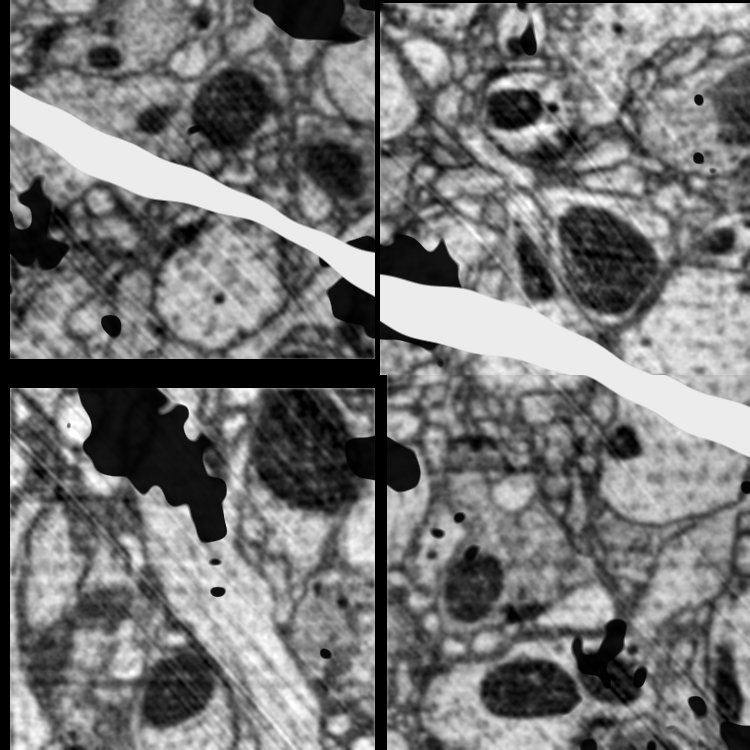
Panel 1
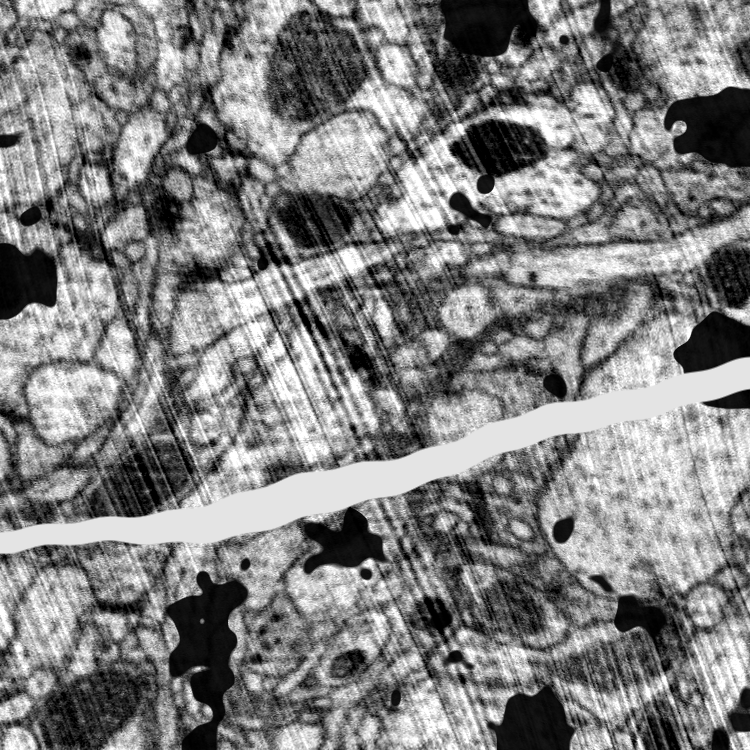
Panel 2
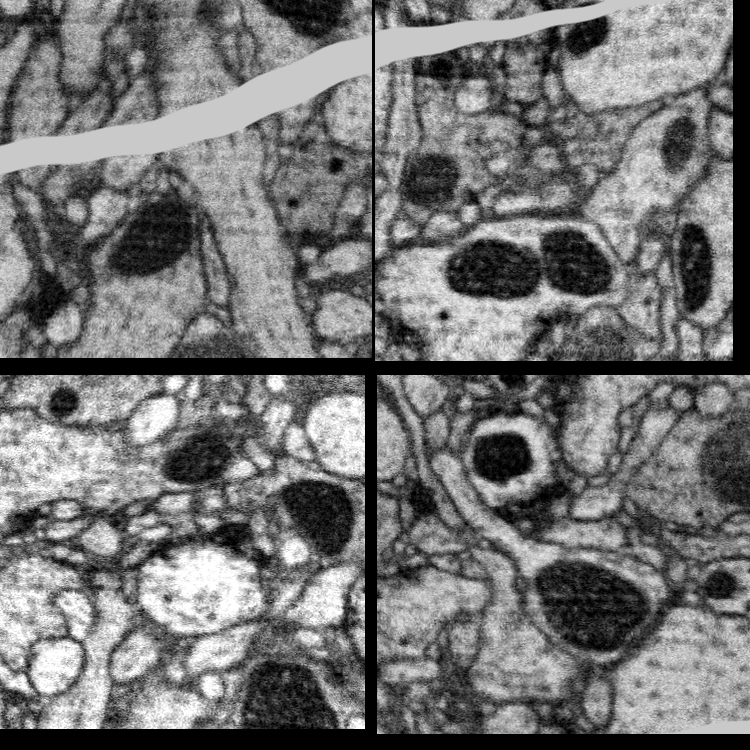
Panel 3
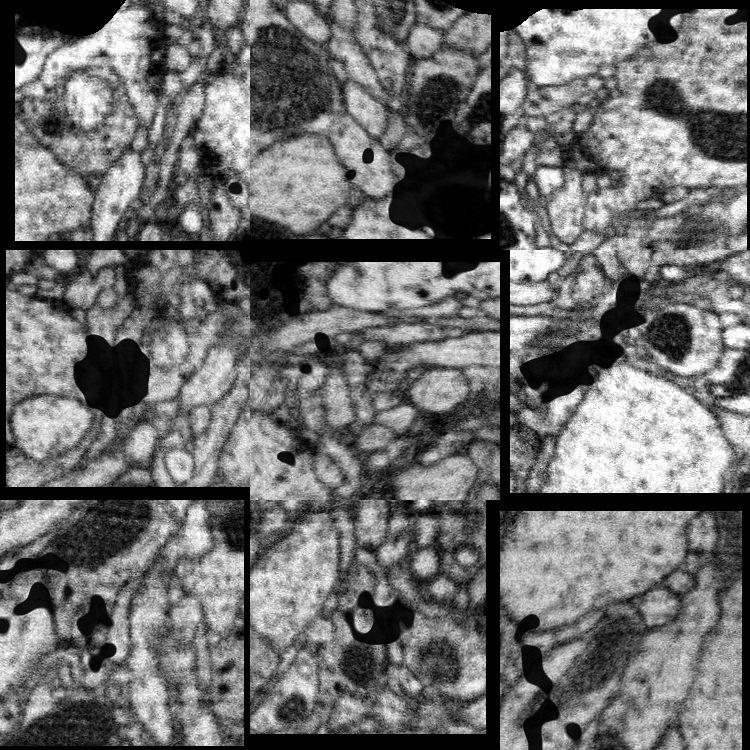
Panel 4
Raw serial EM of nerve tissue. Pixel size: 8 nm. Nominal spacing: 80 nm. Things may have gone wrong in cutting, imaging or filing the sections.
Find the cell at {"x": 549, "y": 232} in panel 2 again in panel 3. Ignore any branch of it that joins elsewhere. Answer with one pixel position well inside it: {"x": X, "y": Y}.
{"x": 608, "y": 533}

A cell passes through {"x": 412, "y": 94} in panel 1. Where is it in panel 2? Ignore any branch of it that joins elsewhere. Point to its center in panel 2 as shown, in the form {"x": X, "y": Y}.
{"x": 345, "y": 157}

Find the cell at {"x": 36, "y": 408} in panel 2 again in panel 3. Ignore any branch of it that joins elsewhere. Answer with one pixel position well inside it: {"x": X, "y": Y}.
{"x": 56, "y": 660}

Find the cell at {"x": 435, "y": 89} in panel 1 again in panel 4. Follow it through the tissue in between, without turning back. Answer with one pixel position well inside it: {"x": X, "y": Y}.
{"x": 360, "y": 104}

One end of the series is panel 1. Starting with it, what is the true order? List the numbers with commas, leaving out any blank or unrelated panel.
1, 3, 4, 2

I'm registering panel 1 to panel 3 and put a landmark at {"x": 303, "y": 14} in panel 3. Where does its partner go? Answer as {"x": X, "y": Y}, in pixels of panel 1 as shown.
{"x": 313, "y": 503}

